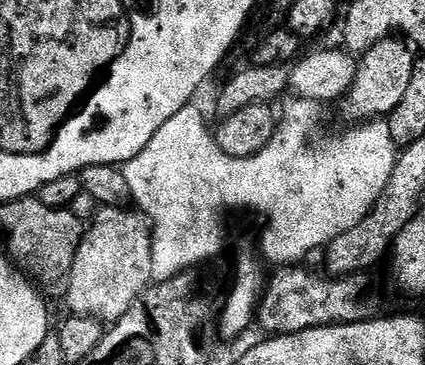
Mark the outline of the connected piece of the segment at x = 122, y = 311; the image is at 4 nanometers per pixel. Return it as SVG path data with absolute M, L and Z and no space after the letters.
M102 206L88 224L73 271L67 281L67 303L74 316L97 318L107 325L120 321L154 282L152 228L136 210Z

